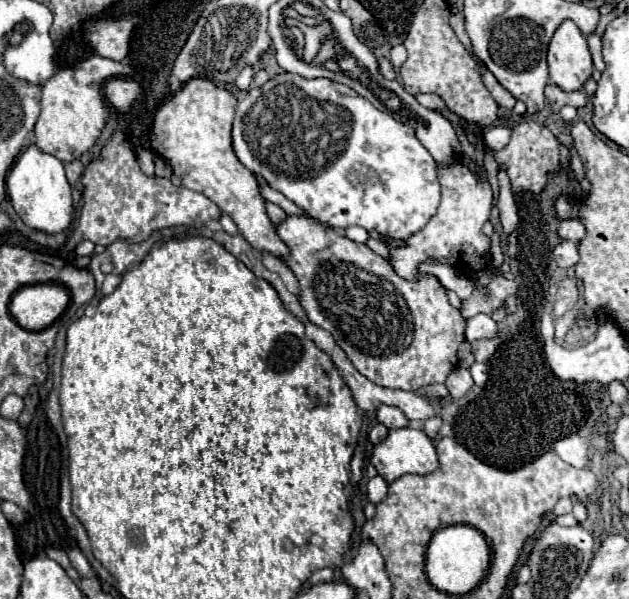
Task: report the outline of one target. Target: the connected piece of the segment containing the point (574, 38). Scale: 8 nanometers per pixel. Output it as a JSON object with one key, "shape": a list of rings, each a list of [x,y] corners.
{"shape":[[[564,21],[548,47],[550,81],[562,91],[580,91],[592,77],[594,63],[586,37],[574,21]]]}

